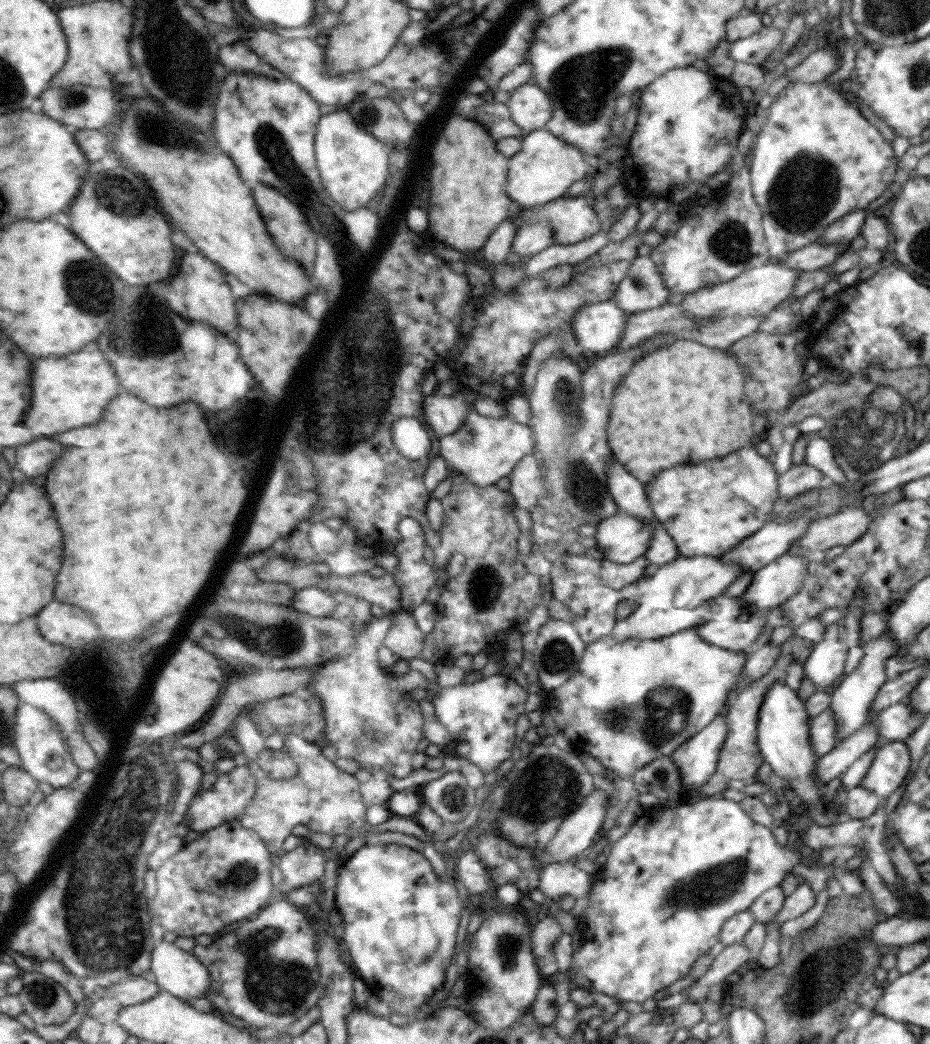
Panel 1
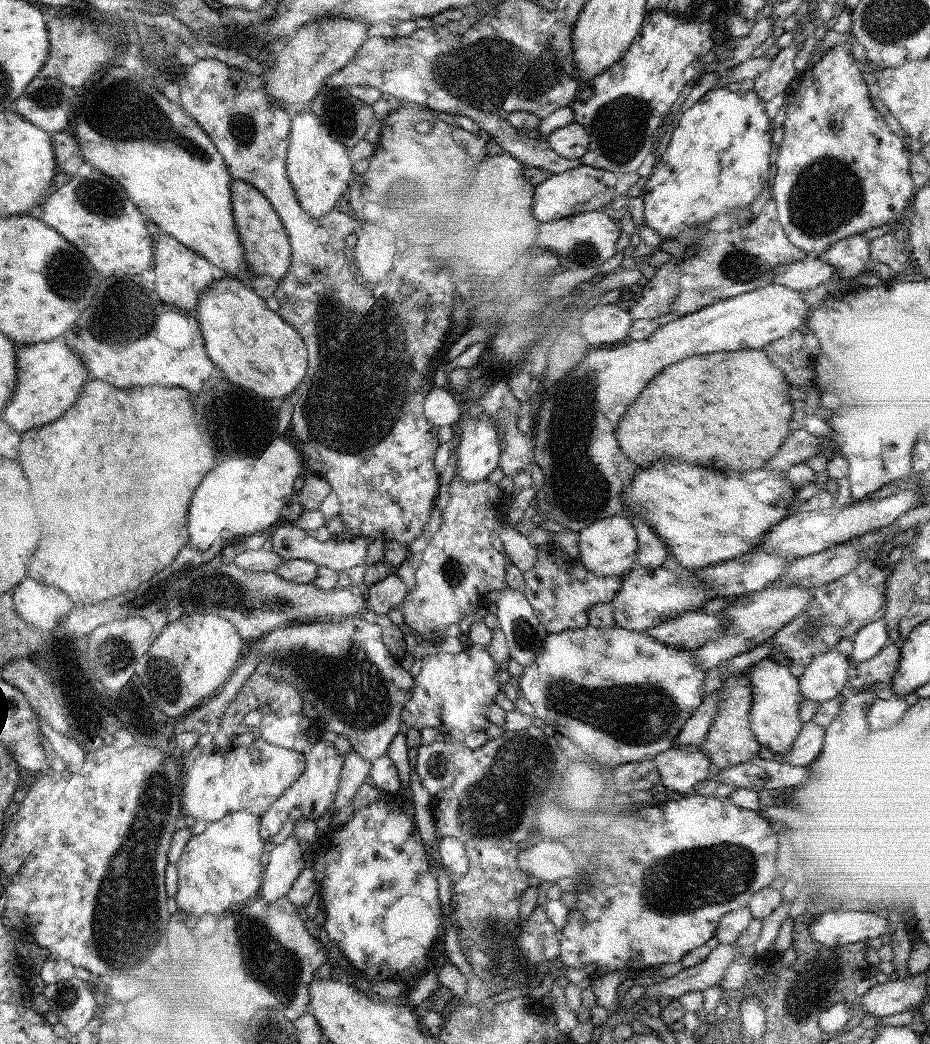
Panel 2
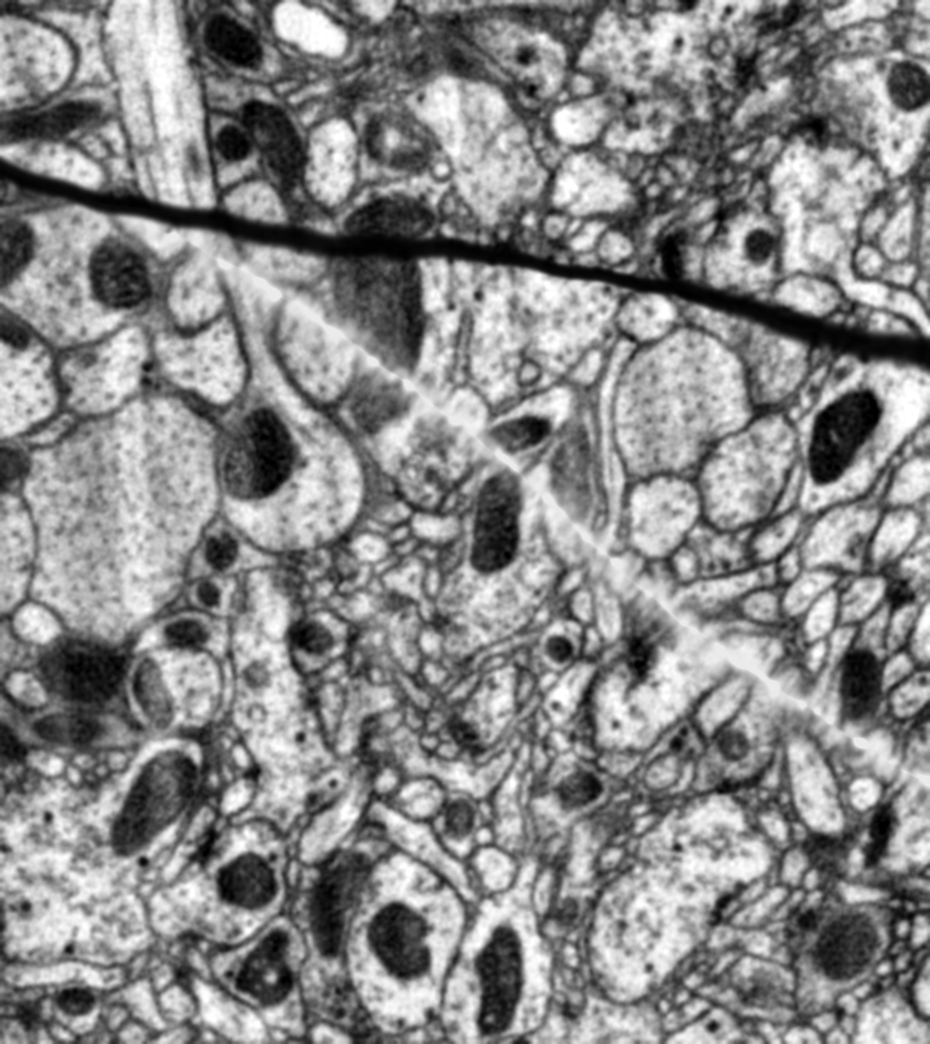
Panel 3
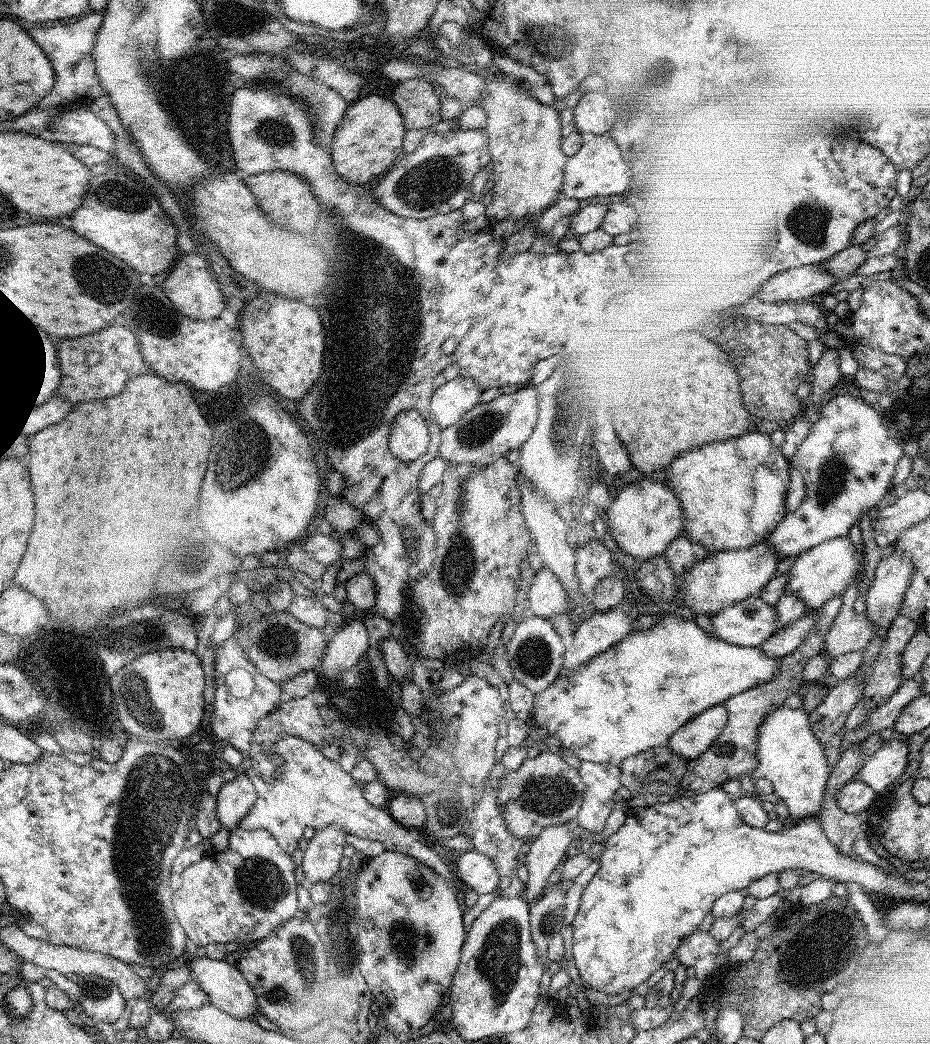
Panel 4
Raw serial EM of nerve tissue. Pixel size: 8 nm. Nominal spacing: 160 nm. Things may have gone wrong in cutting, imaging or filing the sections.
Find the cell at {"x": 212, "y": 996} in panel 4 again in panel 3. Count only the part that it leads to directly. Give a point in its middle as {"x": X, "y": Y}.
{"x": 242, "y": 1026}

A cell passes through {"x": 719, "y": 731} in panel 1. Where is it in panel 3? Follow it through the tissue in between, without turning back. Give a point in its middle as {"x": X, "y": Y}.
{"x": 722, "y": 706}

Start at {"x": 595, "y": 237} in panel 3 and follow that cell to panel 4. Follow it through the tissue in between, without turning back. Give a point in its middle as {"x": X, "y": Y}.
{"x": 589, "y": 219}

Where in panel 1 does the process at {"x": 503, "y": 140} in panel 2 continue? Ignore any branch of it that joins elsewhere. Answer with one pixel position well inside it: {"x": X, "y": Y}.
{"x": 496, "y": 119}

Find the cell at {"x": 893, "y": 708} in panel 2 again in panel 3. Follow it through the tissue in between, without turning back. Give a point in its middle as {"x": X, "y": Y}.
{"x": 914, "y": 696}

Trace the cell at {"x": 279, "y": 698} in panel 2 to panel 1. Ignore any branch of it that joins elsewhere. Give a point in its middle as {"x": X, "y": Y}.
{"x": 299, "y": 715}

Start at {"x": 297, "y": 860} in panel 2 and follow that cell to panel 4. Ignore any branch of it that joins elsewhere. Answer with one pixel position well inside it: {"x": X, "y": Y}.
{"x": 323, "y": 859}

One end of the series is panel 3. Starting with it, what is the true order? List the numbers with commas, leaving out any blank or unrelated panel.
3, 4, 1, 2

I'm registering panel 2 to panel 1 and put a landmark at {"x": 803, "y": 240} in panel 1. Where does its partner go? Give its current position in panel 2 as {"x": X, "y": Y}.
{"x": 825, "y": 248}

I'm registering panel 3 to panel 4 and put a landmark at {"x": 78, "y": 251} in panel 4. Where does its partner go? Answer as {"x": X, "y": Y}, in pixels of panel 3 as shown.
{"x": 90, "y": 238}

